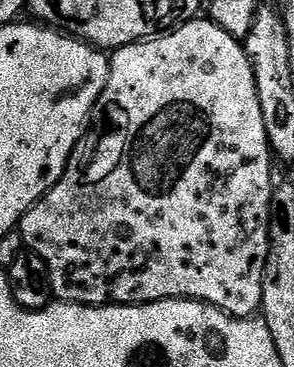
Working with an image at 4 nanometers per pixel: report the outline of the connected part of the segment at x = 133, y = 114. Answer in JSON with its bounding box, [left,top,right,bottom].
[19,19,274,317]

